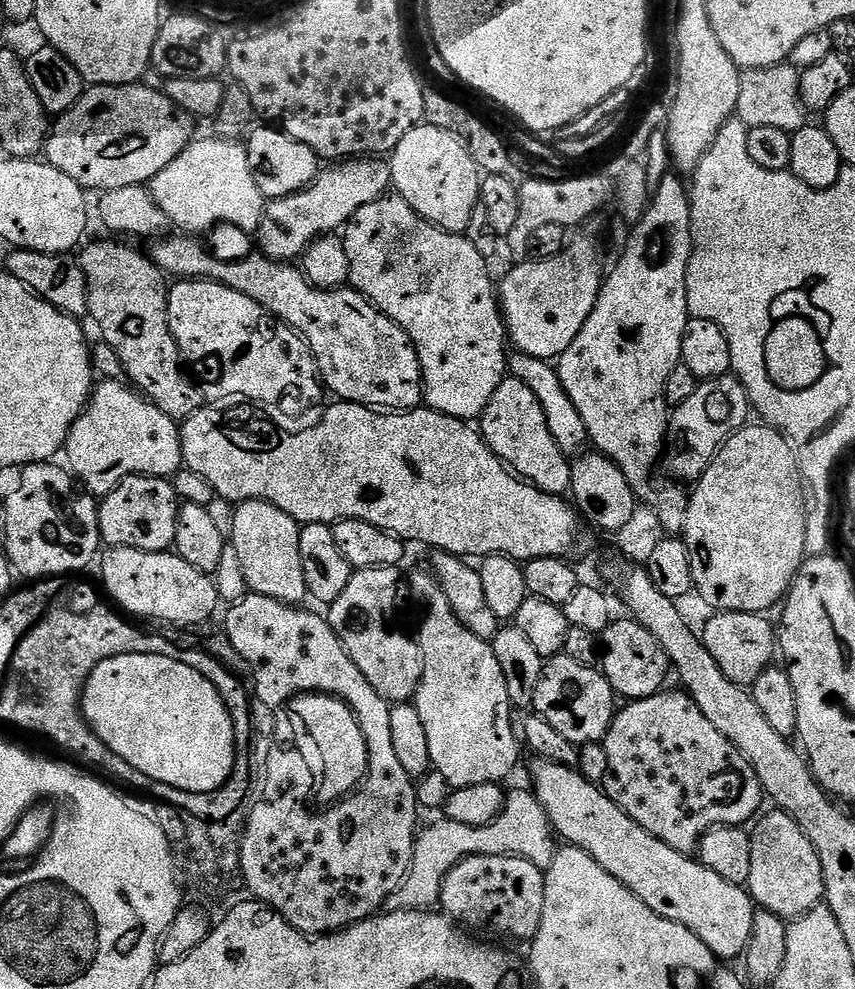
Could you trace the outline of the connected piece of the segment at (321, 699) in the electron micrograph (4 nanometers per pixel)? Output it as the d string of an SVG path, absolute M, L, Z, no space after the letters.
M305 694L288 701L287 712L290 732L299 732L304 754L312 768L317 769L321 799L330 800L340 793L351 796L368 774L368 750L362 726L358 726L358 718L354 718L350 706L333 696Z

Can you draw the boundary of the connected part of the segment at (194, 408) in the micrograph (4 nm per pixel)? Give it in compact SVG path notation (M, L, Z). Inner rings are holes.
M112 240L87 244L79 249L78 259L88 287L88 316L100 327L103 343L109 344L114 354L122 358L125 377L133 380L131 383L145 400L158 406L172 420L187 420L205 407L206 396L180 369L180 348L168 325L169 285L164 284L165 273L145 253L143 256L124 244Z

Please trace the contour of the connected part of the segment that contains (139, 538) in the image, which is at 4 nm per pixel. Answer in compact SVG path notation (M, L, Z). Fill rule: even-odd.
M131 476L99 501L100 538L109 549L137 548L147 552L166 552L175 545L178 530L178 514L182 500L176 494L171 479L163 476Z

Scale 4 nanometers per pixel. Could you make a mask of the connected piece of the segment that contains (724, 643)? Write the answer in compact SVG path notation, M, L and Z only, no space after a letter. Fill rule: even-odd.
M716 612L709 618L704 632L702 628L702 639L706 650L710 650L710 658L718 662L718 670L722 670L722 674L726 674L726 678L735 684L751 686L773 663L772 655L775 657L778 652L778 632L773 621L771 624L768 618L767 615L755 612Z

